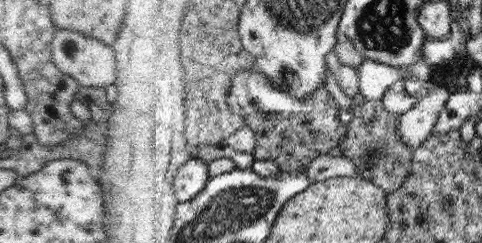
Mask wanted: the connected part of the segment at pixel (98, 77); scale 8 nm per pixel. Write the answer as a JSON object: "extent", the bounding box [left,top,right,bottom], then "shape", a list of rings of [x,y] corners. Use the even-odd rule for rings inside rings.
{"extent":[52,29,116,88],"shape":[[[58,29],[52,41],[52,61],[81,86],[107,88],[116,80],[116,55],[111,45],[105,45],[98,39],[87,37],[83,33]]]}

